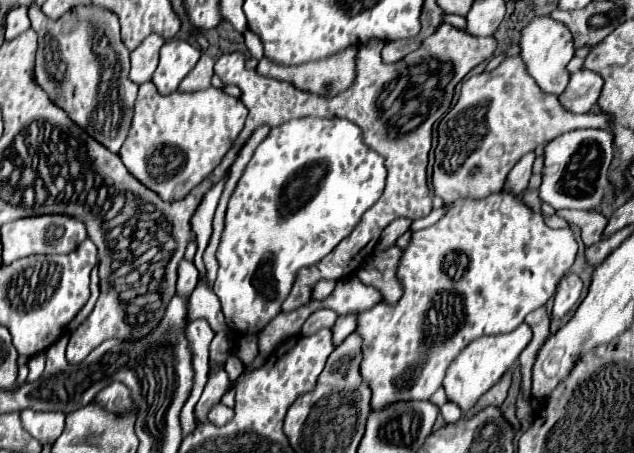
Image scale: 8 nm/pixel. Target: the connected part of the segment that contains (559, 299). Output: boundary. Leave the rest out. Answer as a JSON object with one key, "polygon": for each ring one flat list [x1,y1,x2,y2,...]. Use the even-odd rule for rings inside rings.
{"polygon":[[568,272,560,282,558,282,558,290,554,296,554,306,552,306,552,316,554,318,562,318,580,298,582,294,582,280,580,276,576,276,574,272]]}

